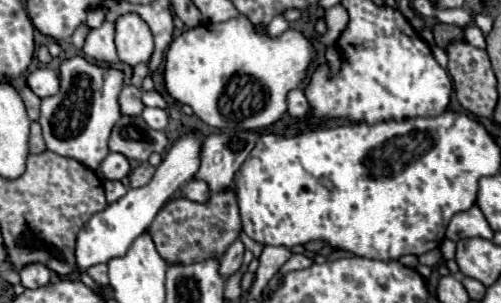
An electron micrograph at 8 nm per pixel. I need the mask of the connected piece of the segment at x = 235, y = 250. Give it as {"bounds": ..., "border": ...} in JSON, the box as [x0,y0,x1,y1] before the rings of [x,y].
{"bounds":[219,239,245,277],"border":[[[237,239],[237,241],[233,241],[233,243],[229,245],[229,249],[225,251],[225,255],[221,257],[221,269],[219,269],[219,271],[221,271],[223,277],[233,275],[233,273],[241,267],[243,253],[245,253],[245,245],[243,245],[241,239]]]}

